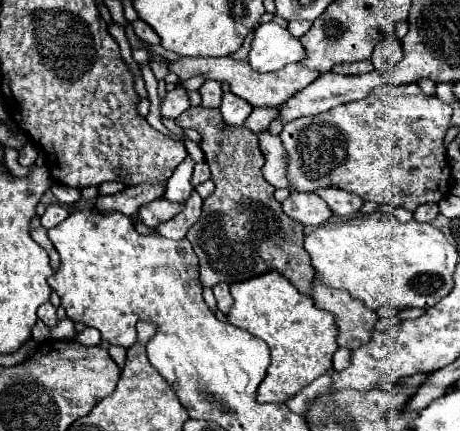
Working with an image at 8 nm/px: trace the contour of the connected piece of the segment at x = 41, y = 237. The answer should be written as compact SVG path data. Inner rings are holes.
M35 215L33 219L31 219L31 237L49 253L49 259L51 259L51 267L53 269L57 269L59 265L57 265L57 261L59 261L59 255L57 255L57 251L55 251L55 247L49 243L49 237L47 237L47 229L45 227L41 227L41 221L39 221L39 215Z

